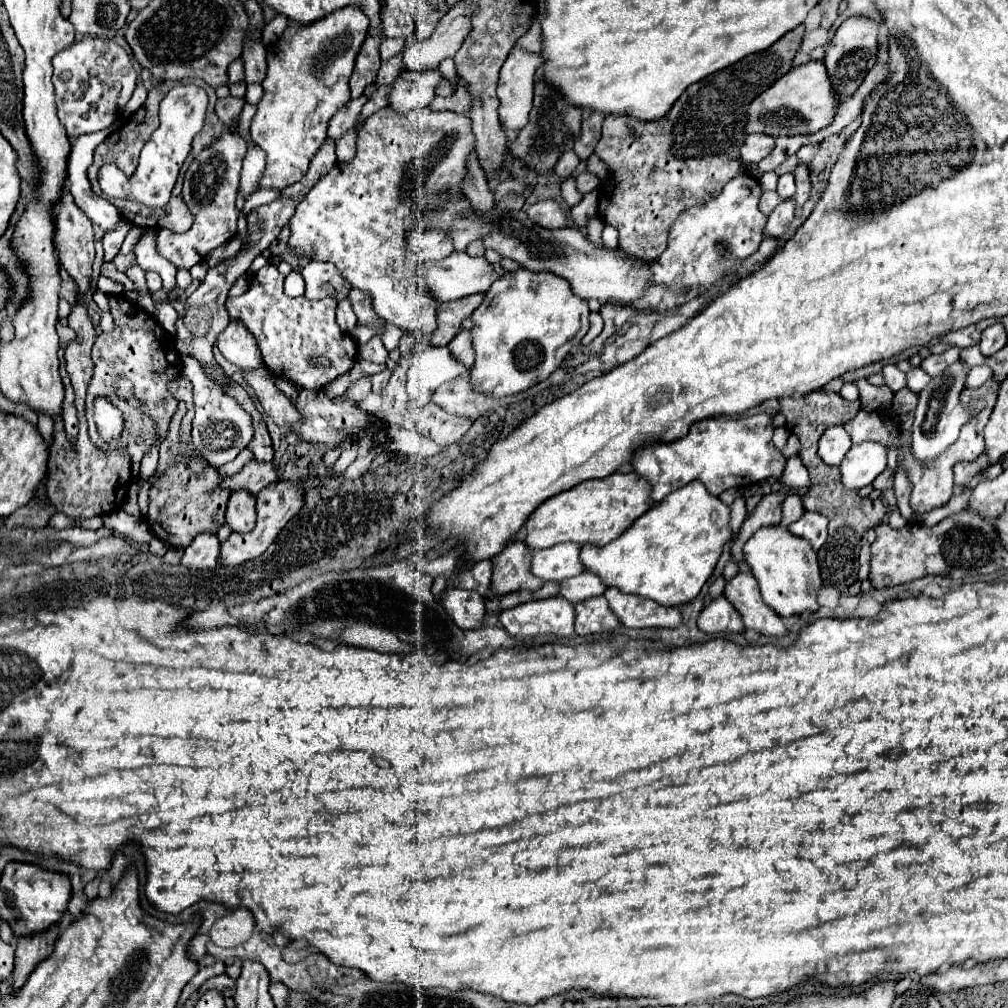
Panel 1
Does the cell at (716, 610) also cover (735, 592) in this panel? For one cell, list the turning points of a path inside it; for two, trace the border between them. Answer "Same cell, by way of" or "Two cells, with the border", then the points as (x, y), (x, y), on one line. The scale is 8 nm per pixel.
Two cells, with the border (723, 595), (737, 609), (746, 629)

